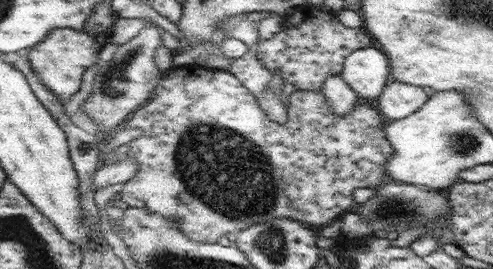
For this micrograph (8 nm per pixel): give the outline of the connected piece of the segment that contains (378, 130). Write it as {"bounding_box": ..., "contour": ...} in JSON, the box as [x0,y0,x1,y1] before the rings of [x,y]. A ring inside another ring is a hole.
{"bounding_box":[120,64,393,243],"contour":[[[200,64],[173,66],[164,73],[150,98],[143,105],[140,105],[140,108],[136,109],[122,124],[122,128],[126,129],[140,128],[142,134],[129,143],[129,155],[138,161],[139,169],[130,180],[124,183],[124,188],[120,192],[120,199],[129,204],[130,207],[142,207],[147,212],[160,213],[162,216],[173,219],[174,222],[180,224],[181,232],[194,241],[216,243],[220,236],[231,232],[238,234],[239,231],[246,230],[254,224],[270,222],[270,220],[276,220],[276,218],[290,218],[300,220],[304,224],[326,226],[356,205],[353,197],[355,188],[376,189],[380,185],[391,181],[390,176],[384,170],[384,165],[392,157],[393,149],[384,136],[386,119],[375,103],[357,103],[348,114],[338,116],[338,114],[332,112],[332,108],[328,106],[324,93],[321,91],[295,91],[289,96],[289,102],[290,104],[287,107],[288,122],[278,124],[278,122],[274,122],[266,116],[255,96],[250,94],[230,72],[203,67]]]}

